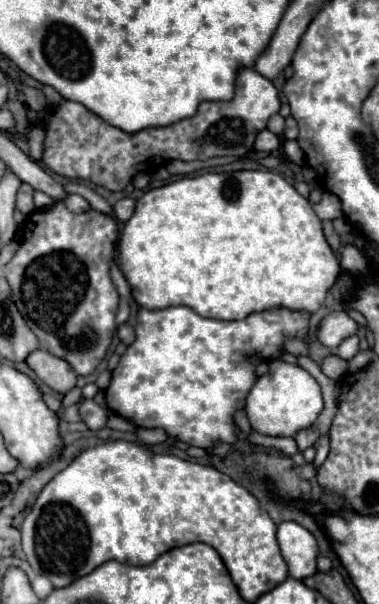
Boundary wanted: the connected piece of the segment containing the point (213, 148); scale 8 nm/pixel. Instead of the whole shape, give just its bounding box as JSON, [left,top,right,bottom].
[42,69,280,191]

